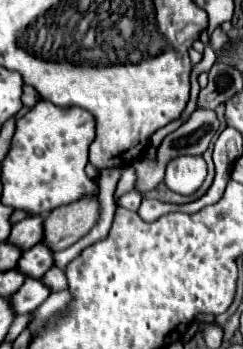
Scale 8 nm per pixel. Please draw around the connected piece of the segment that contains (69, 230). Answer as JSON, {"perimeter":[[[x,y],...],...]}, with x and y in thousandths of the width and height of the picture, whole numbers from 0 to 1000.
{"perimeter":[[[337,562],[329,573],[247,590],[230,602],[214,602],[206,613],[189,613],[181,630],[181,688],[206,693],[214,716],[263,716],[280,705],[296,705],[305,693],[321,693],[337,676],[354,676],[379,648],[403,636],[412,625],[412,579],[403,562]]]}

